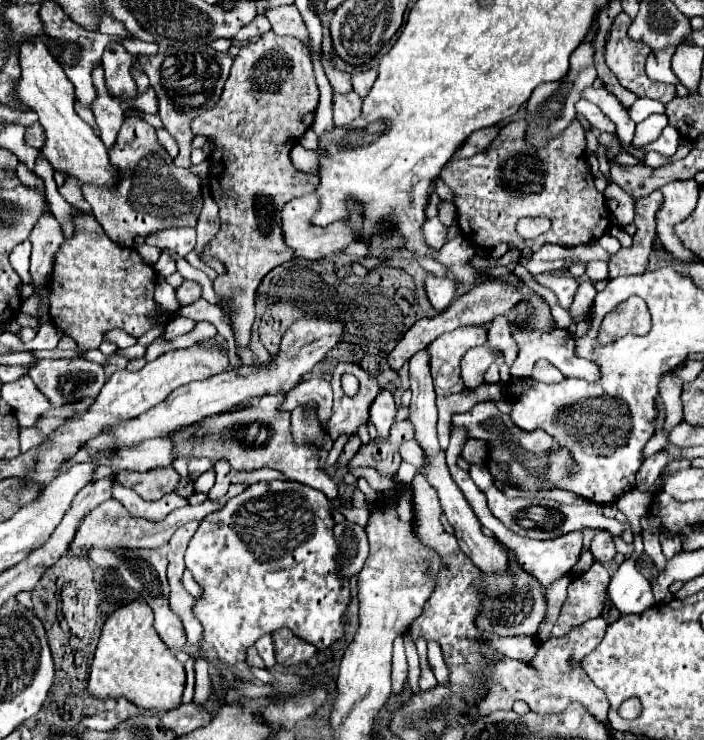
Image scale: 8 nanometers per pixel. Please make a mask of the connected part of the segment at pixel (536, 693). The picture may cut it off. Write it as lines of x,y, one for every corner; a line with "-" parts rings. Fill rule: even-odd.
603,616
593,618
579,628
573,628
567,636
561,638
549,638
547,642
537,646
537,652
531,660
513,660
513,658
499,658
493,666
493,670
487,676
489,692
477,702
483,716
489,716
495,710
511,710
513,702
523,700
529,704
529,708
537,714
555,714
567,708
571,702
583,704
589,712
593,712
595,718
601,722
607,720
609,712
609,700
605,700
605,694
585,676
583,668
579,666
581,658
585,658
605,636
607,622

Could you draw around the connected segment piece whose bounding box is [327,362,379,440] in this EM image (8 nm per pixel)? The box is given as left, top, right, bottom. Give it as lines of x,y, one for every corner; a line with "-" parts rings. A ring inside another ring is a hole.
339,362
335,366
331,386
335,392
335,400
333,400
333,416
327,424
327,432
333,440
337,440
339,434
353,434
357,432
359,424
369,420
369,406
379,394
379,386
367,370
363,370
359,364
353,362
-
345,372
351,372
359,380
359,390
355,396
347,396
341,388
341,376

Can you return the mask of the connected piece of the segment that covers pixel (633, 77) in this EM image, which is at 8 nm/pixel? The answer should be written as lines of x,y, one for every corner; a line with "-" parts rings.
621,12
615,20
613,20
613,26
611,26
611,34
609,34
609,40
607,40
607,52
605,52
605,62
607,66
613,70
613,74
617,76
619,84
627,90
631,90
633,94
637,96
645,96
645,98
653,98
653,100
659,100
661,104
667,104
669,100
675,98
675,86
673,84
665,84
665,82
653,82
647,78
645,74
645,58
649,56
651,48
645,44
645,42
635,42
627,36
627,28
631,24
631,18

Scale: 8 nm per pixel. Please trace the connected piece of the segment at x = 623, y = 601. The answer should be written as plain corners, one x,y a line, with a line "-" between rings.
627,558
611,576
609,598
621,614
639,614
655,606
649,580
635,568
635,560

